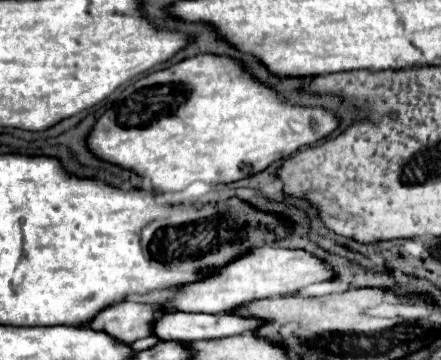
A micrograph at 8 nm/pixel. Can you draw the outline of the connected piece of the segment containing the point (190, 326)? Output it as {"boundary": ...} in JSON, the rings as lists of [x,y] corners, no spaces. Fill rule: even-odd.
{"boundary":[[[170,312],[156,318],[156,324],[152,324],[152,334],[164,342],[170,340],[194,342],[194,340],[212,340],[212,338],[254,332],[258,326],[260,320],[256,318],[232,316],[228,312],[224,314]],[[224,332],[236,332],[236,334],[224,334]]]}

